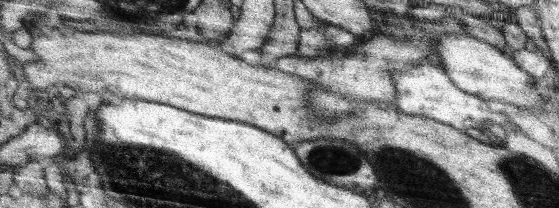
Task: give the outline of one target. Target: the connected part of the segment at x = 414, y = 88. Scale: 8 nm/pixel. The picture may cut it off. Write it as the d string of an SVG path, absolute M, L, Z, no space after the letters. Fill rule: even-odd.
M425 61L412 68L394 70L392 81L396 87L396 98L392 102L396 103L401 113L432 118L436 122L450 124L461 131L466 131L468 128L479 128L484 122L492 122L492 124L500 124L506 132L519 132L518 127L512 124L506 114L492 111L481 97L464 92L454 84L454 80L448 76L448 72L442 64Z

